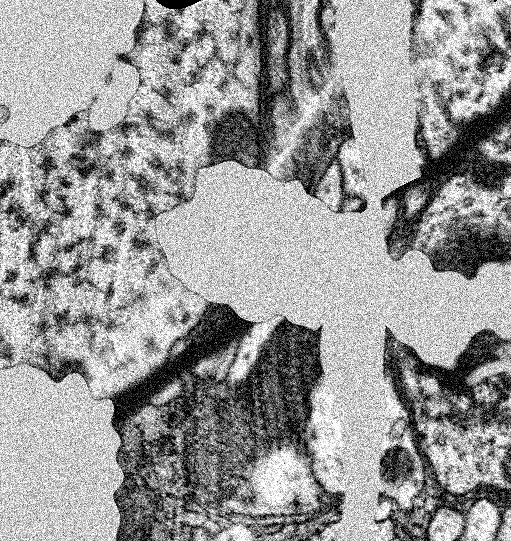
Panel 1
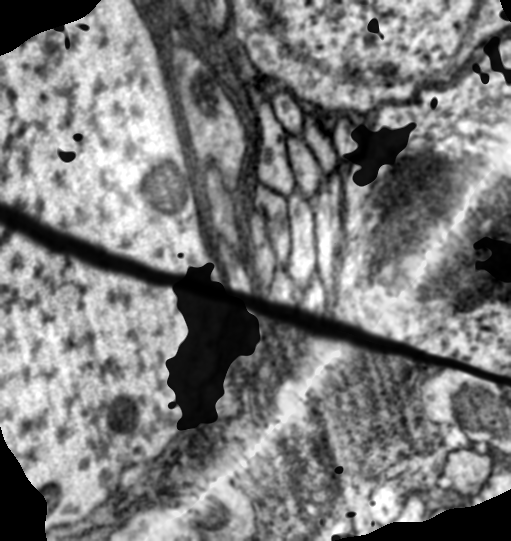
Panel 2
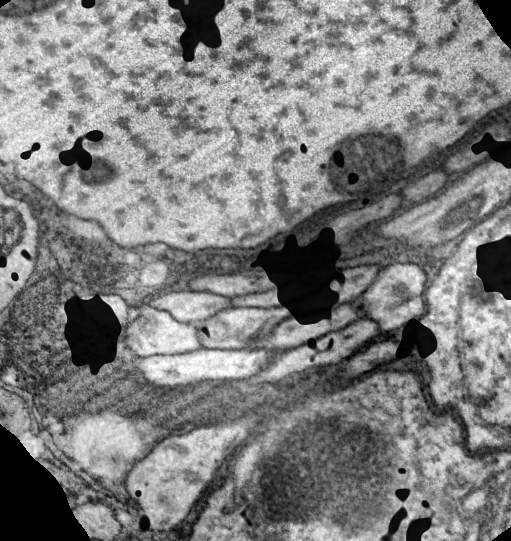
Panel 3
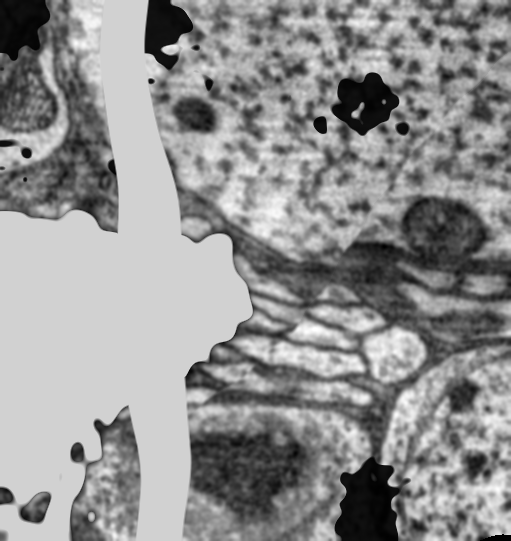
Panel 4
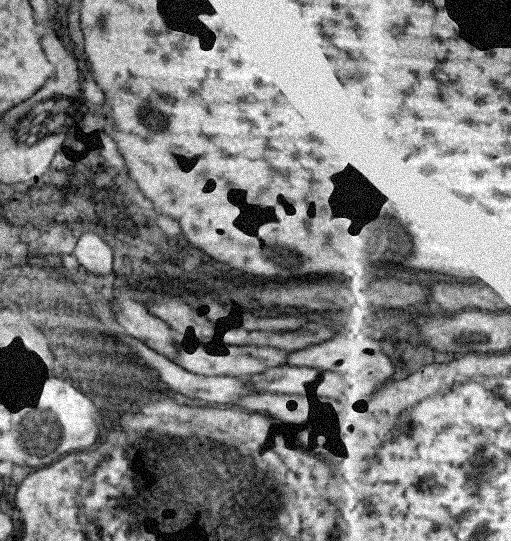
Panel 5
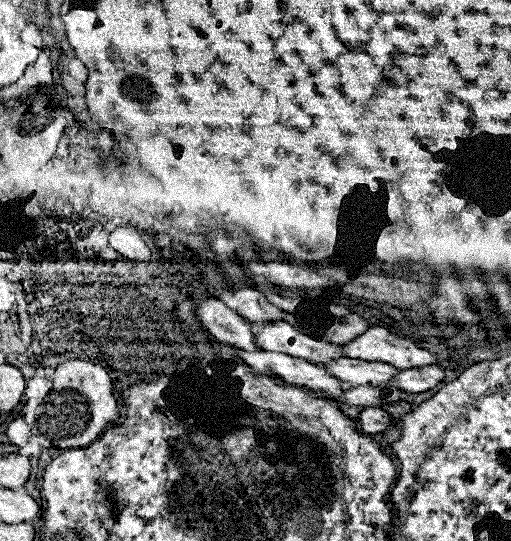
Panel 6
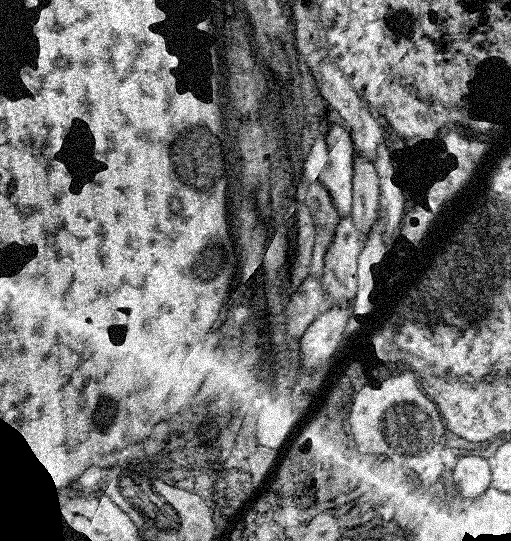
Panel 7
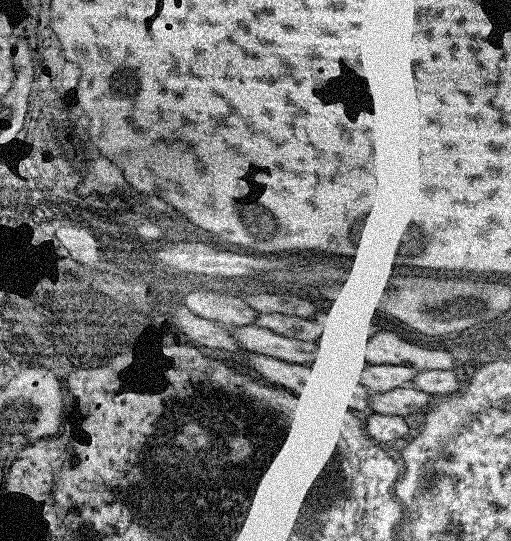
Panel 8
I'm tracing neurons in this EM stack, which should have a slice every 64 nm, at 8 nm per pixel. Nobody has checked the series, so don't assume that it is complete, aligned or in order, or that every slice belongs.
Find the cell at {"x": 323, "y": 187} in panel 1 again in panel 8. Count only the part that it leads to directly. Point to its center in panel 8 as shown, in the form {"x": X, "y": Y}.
{"x": 386, "y": 348}

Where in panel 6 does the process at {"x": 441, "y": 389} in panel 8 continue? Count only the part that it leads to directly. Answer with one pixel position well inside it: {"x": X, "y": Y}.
{"x": 420, "y": 380}

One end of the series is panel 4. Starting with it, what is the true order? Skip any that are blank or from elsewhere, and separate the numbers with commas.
4, 3, 1, 5, 7, 6, 2, 8

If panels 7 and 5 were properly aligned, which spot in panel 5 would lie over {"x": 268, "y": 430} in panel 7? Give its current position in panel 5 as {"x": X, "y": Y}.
{"x": 88, "y": 252}

